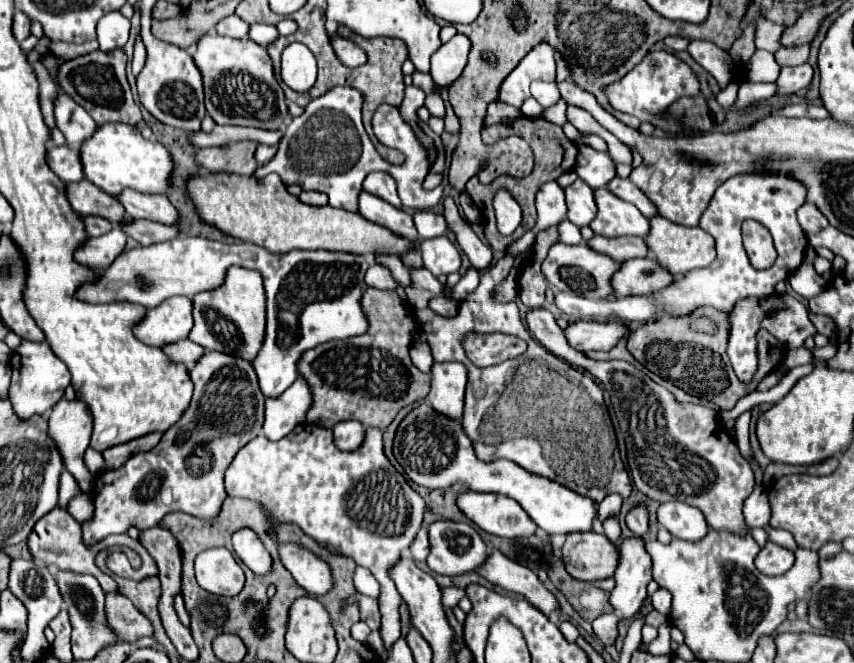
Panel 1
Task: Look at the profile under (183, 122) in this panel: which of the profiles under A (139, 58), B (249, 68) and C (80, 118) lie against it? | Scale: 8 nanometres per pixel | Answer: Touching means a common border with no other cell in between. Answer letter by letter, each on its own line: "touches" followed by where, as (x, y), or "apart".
A: touches (145, 55)
B: touches (202, 82)
C: apart

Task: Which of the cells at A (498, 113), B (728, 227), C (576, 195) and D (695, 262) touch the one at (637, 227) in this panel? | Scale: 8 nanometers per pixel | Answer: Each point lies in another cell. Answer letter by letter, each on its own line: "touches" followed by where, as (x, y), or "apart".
A: apart
B: apart
C: touches (596, 208)
D: touches (649, 228)

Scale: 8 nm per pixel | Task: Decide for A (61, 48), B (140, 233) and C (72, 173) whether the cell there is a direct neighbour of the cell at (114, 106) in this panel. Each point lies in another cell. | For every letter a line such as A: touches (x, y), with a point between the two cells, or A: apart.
A: touches (81, 54)
B: apart
C: apart

